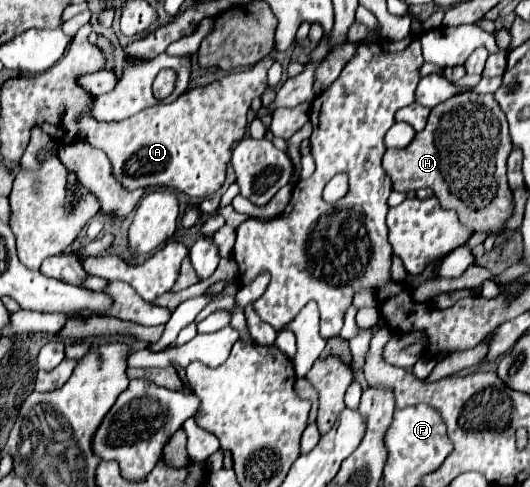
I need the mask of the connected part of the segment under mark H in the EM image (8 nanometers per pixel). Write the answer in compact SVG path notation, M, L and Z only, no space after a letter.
M463 93L447 99L431 109L427 127L415 135L405 149L387 149L383 157L383 169L393 181L393 189L409 193L421 187L433 189L443 207L457 211L459 221L471 231L499 231L513 211L513 195L507 185L507 157L513 149L505 113L493 95Z

